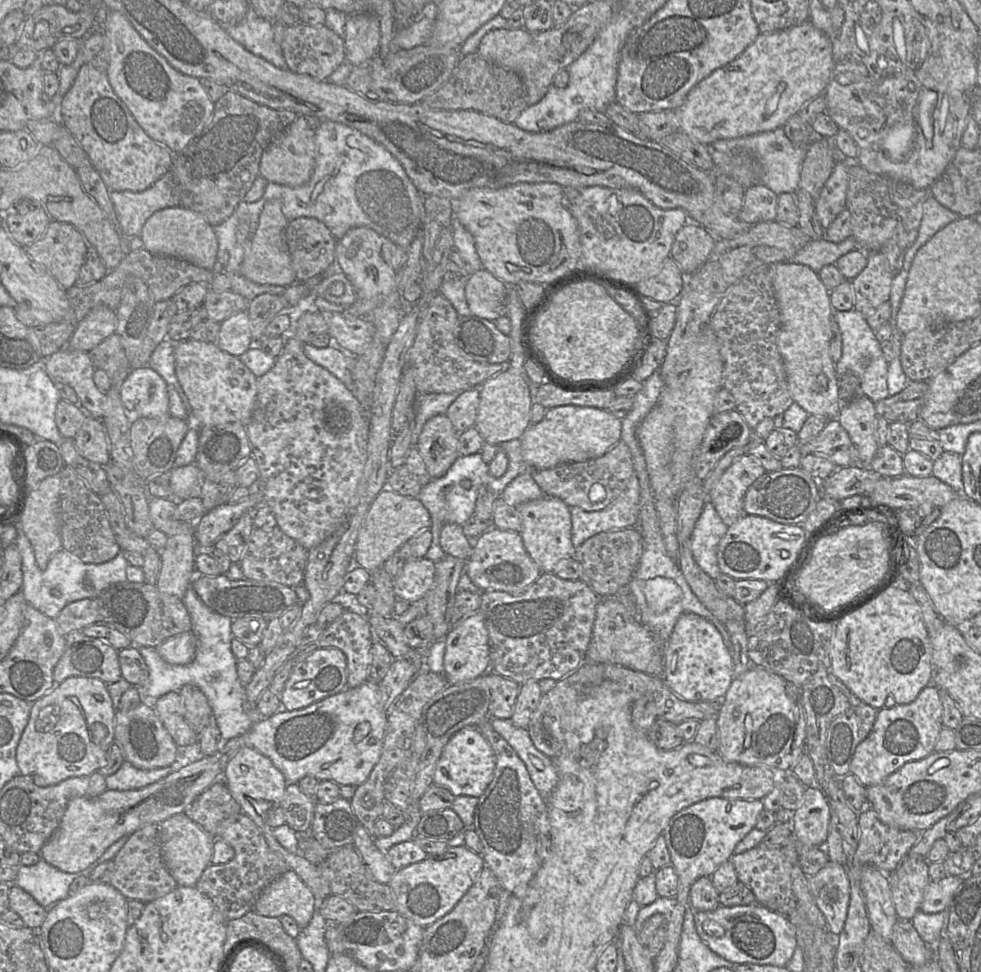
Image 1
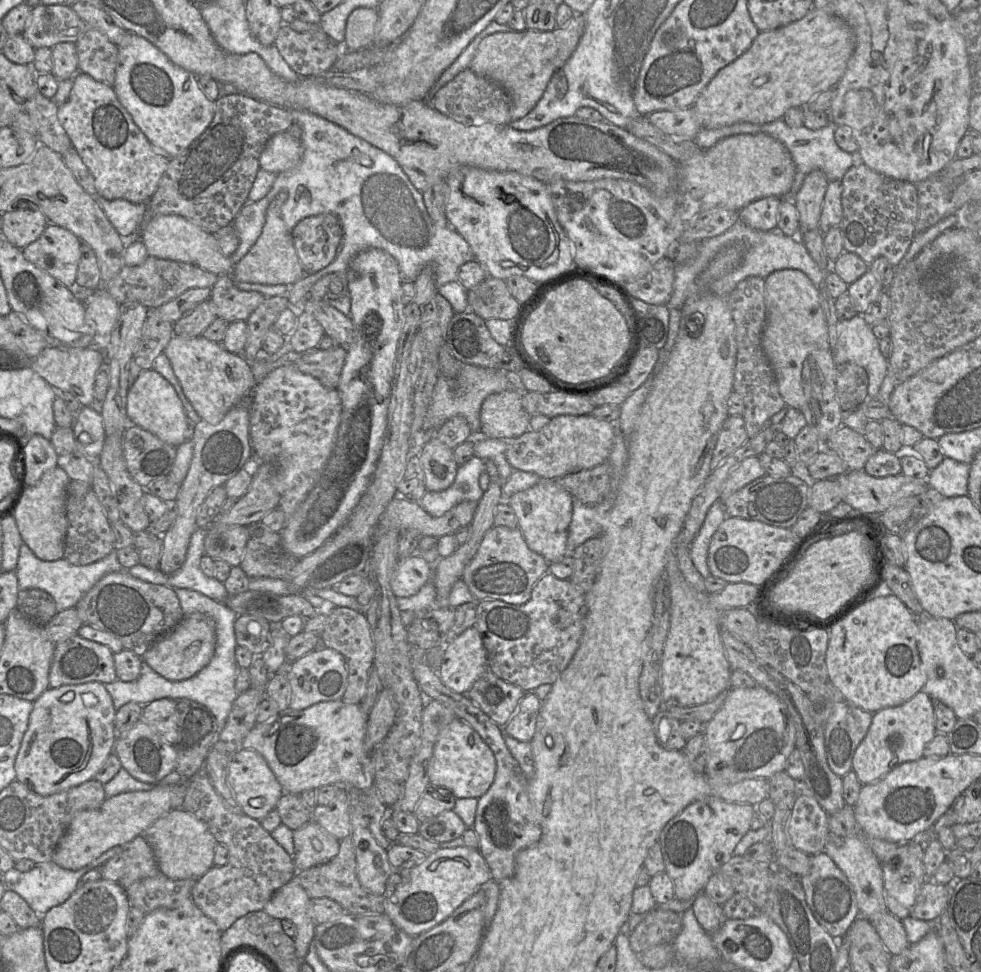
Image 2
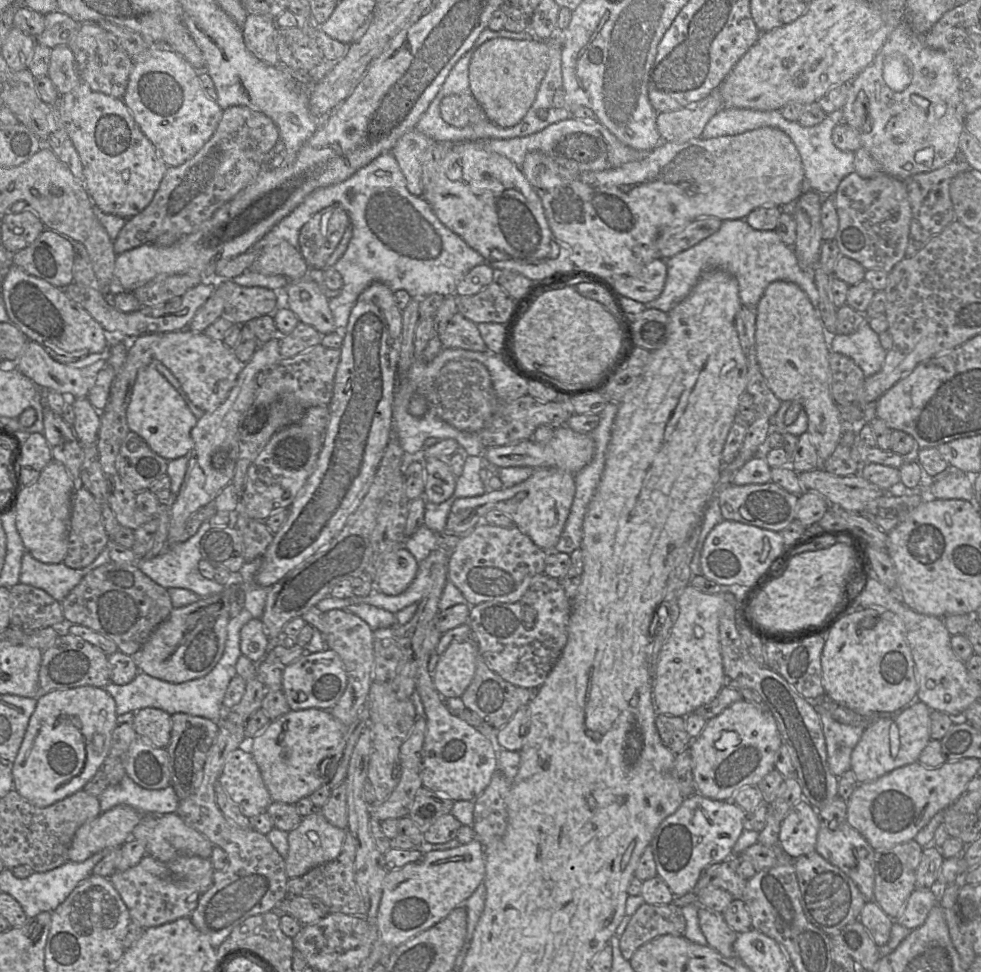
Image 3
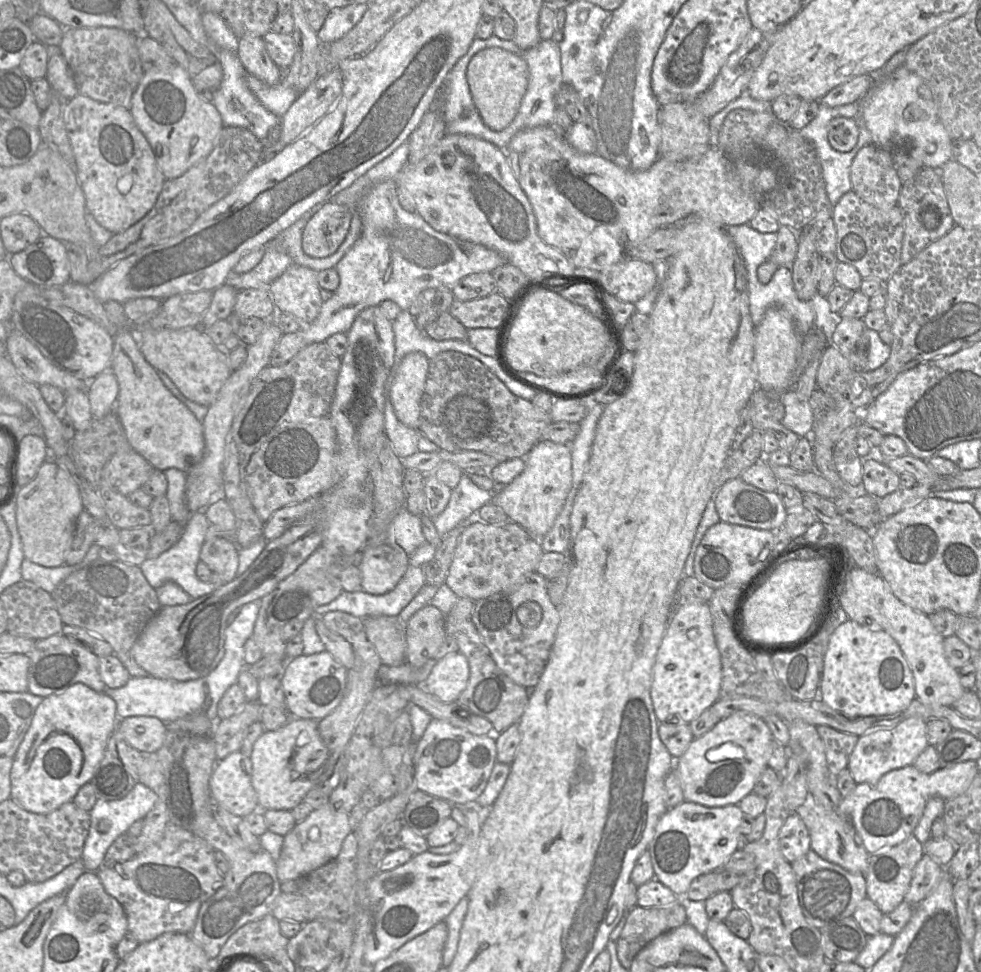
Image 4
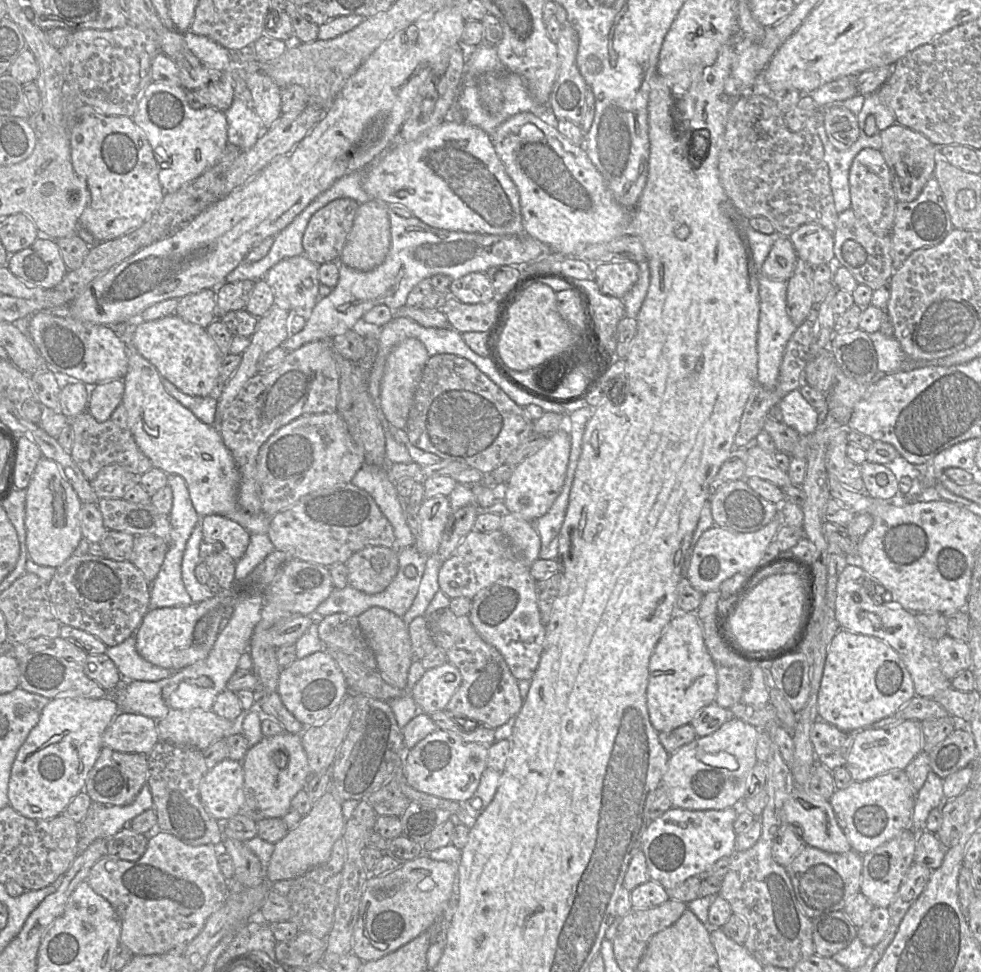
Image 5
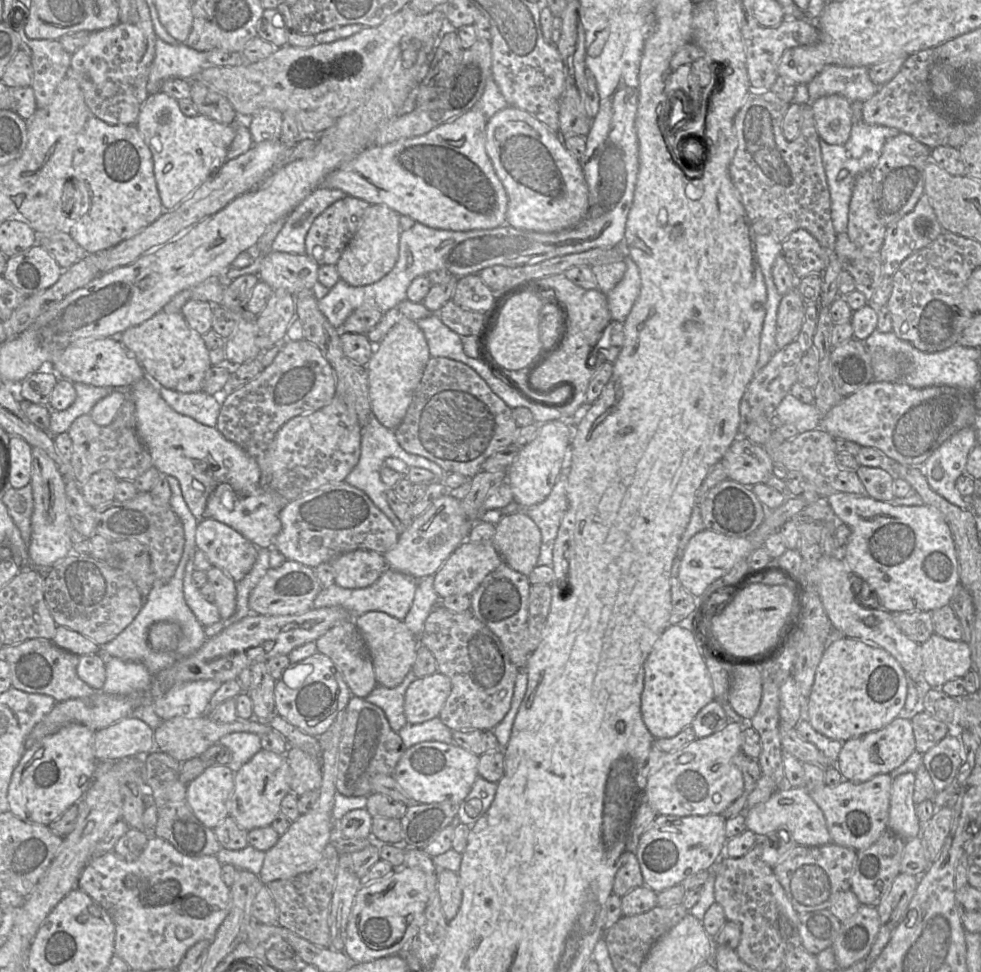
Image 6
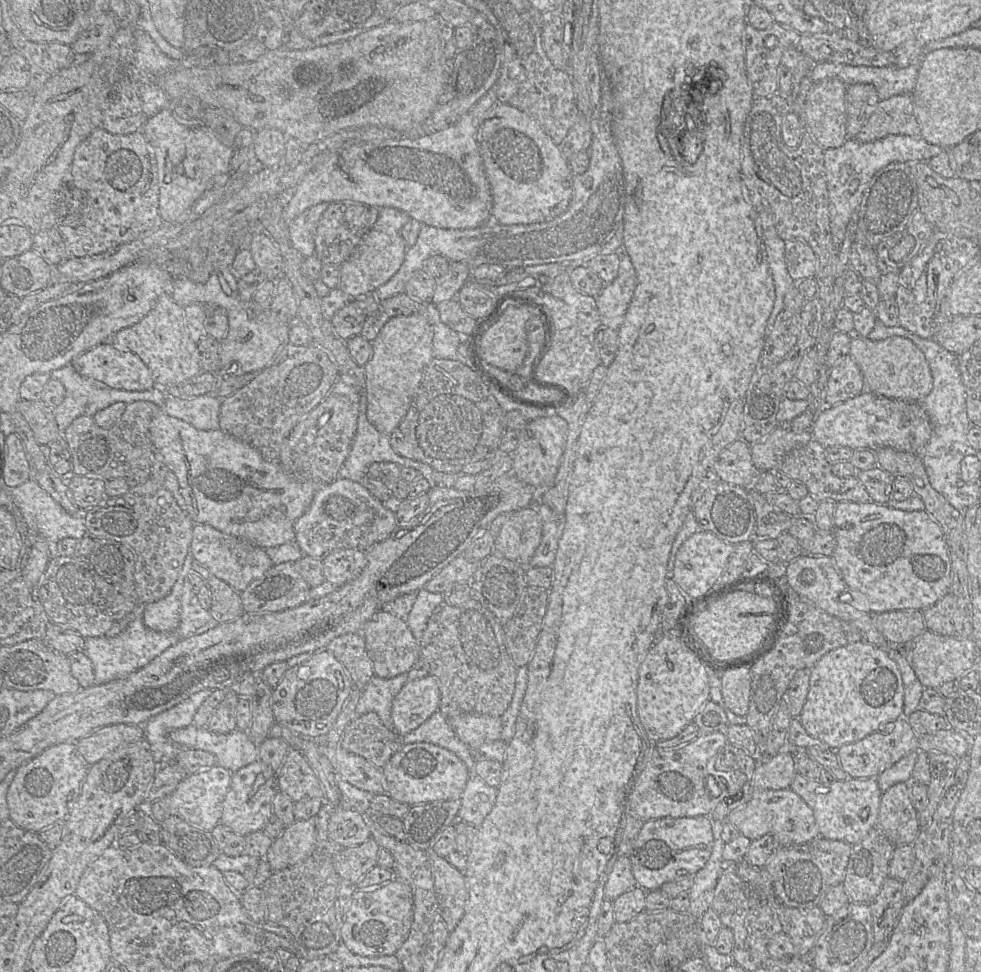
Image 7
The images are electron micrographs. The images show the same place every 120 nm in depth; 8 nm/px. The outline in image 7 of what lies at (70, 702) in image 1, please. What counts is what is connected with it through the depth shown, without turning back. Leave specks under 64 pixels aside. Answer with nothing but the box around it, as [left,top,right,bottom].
[7,742,89,833]

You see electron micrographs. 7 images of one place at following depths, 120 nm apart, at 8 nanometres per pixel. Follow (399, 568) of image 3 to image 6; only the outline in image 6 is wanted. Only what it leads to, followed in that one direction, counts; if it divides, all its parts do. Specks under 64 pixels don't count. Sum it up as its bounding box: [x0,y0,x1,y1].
[332,549,387,588]

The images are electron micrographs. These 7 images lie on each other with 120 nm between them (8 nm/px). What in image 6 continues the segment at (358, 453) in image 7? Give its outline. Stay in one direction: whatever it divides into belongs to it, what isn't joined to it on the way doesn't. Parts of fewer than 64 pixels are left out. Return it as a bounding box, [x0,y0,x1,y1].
[345,413,446,533]

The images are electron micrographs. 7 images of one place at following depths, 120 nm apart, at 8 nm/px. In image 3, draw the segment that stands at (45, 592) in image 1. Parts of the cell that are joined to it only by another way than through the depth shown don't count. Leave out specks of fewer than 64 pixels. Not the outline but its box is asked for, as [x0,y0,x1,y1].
[19,543,111,602]

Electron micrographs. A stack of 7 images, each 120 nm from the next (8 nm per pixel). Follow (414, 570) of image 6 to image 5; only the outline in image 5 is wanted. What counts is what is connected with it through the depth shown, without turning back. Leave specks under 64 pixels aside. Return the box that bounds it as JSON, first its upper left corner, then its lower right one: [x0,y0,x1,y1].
[415,495,451,554]

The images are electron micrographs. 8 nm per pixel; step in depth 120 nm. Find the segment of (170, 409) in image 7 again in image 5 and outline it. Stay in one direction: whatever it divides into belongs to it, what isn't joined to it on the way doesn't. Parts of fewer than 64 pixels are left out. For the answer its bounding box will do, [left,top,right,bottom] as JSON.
[160,376,217,426]

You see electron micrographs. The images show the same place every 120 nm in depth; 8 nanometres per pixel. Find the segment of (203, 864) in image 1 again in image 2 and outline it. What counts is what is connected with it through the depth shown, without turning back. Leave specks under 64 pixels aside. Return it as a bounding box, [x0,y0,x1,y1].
[143,809,217,880]

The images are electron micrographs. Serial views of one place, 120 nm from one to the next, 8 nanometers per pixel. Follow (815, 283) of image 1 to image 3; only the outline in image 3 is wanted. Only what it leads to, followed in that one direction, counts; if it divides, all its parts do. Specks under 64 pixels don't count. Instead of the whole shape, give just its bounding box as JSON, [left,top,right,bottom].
[755,280,847,462]

